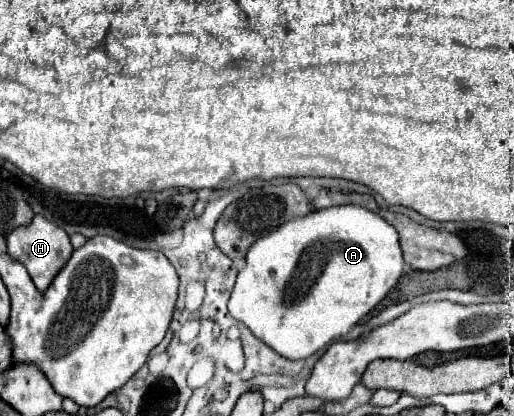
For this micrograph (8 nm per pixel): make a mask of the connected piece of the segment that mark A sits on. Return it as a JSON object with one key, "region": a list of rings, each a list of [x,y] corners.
{"region":[[[352,204],[314,210],[302,218],[284,222],[252,244],[246,254],[246,266],[238,272],[228,310],[280,356],[304,360],[332,344],[332,340],[348,334],[396,286],[402,272],[404,256],[400,252],[398,232],[384,218]]]}

